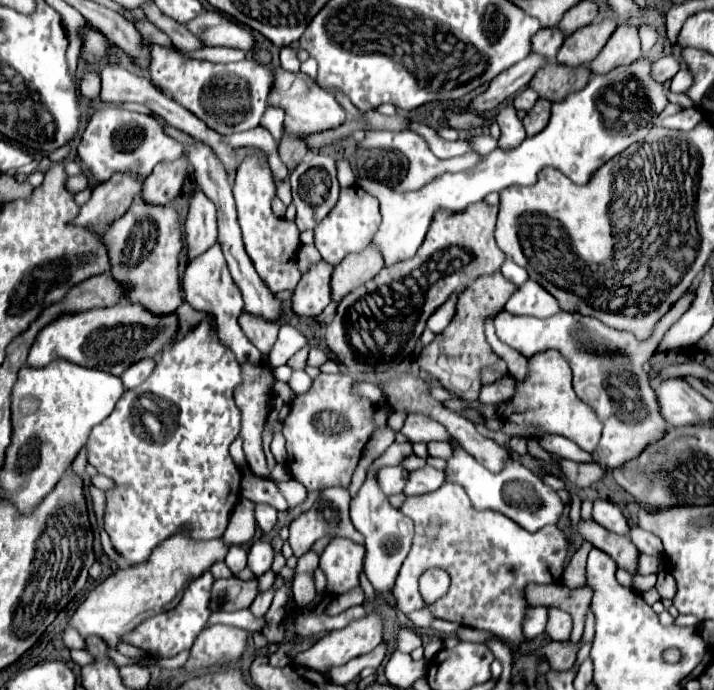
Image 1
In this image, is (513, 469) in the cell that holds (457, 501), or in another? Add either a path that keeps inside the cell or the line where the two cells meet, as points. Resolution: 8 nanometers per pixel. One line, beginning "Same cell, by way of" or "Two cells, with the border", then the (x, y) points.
Two cells, with the border (445, 482), (463, 487), (468, 496), (469, 504), (476, 508), (476, 511), (500, 512), (530, 533), (535, 533), (548, 525), (556, 525)

